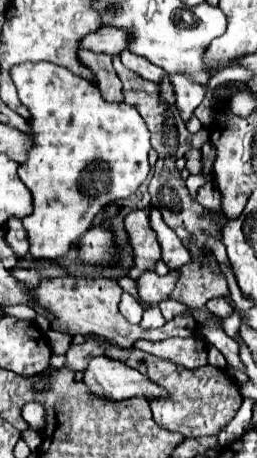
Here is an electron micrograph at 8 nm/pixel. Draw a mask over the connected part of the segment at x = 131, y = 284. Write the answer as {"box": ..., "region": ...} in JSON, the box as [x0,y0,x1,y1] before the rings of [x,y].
{"box":[116,277,148,309],"region":[[[119,277],[119,278],[116,279],[116,281],[120,285],[120,287],[123,289],[123,291],[128,292],[131,295],[133,295],[137,299],[137,301],[139,301],[139,303],[141,303],[141,305],[144,309],[148,308],[147,305],[143,305],[143,302],[141,301],[141,299],[139,299],[139,295],[138,295],[138,291],[137,291],[137,284],[136,284],[135,280],[133,280],[129,277]]]}

